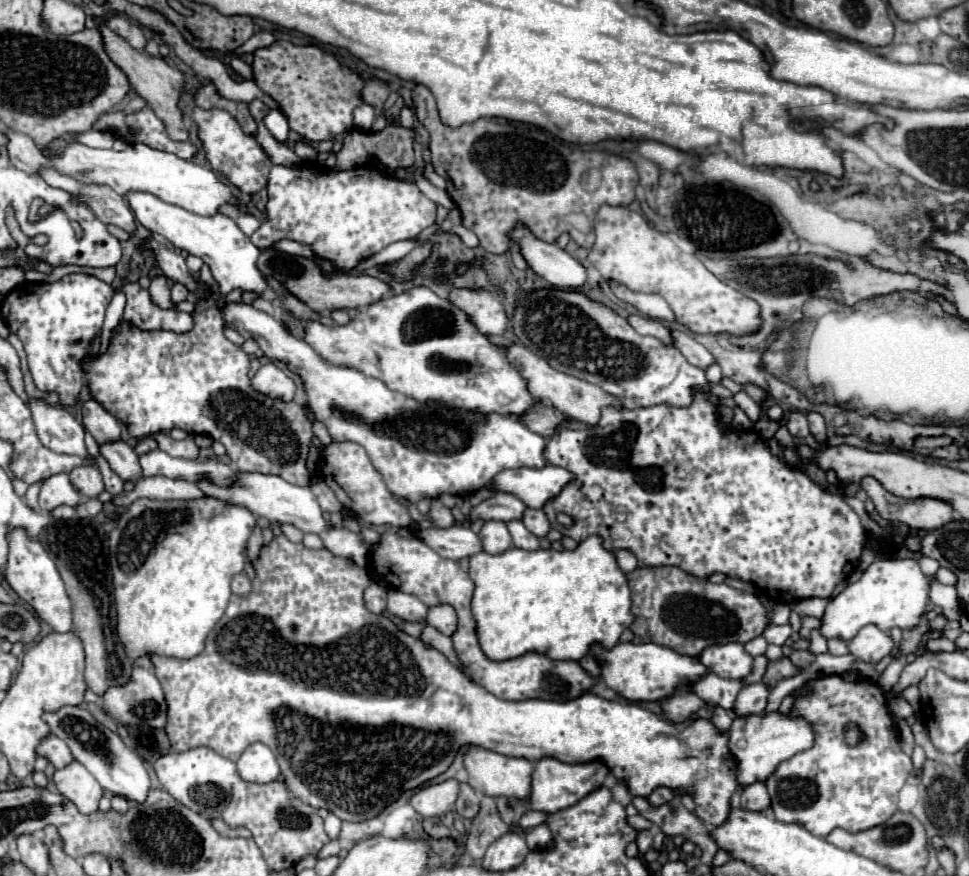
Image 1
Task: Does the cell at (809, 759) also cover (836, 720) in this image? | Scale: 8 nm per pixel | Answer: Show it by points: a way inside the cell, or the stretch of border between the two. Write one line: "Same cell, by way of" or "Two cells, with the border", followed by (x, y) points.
Same cell, by way of (824, 743)

